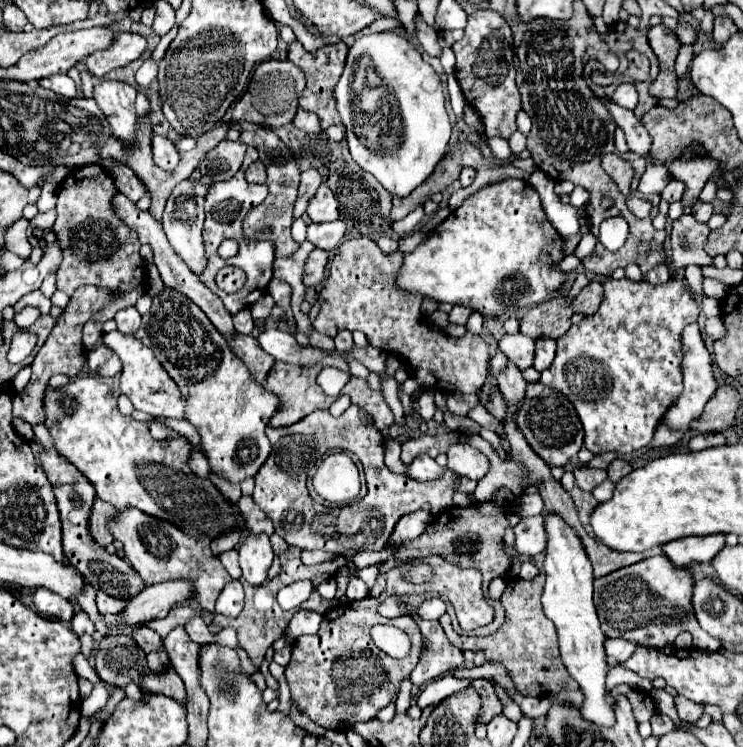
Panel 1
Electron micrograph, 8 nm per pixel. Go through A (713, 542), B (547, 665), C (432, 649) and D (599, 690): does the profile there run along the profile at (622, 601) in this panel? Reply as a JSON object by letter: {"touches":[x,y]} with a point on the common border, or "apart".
{"A":{"touches":[671,561]},"B":"apart","C":"apart","D":{"touches":[596,611]}}

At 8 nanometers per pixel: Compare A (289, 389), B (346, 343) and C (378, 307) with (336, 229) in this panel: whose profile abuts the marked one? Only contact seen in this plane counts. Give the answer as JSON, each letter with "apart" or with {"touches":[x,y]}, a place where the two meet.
{"A":"apart","B":"apart","C":{"touches":[341,243]}}

